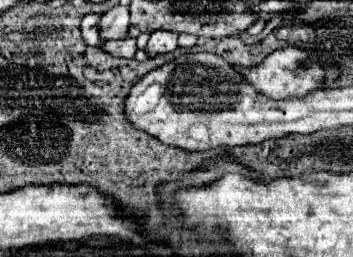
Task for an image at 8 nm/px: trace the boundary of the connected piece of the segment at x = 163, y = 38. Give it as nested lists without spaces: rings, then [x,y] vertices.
[[[154,31],[150,35],[150,41],[146,45],[146,53],[148,57],[156,57],[160,53],[170,53],[170,51],[176,51],[178,43],[176,43],[178,35],[172,33],[172,31]]]

